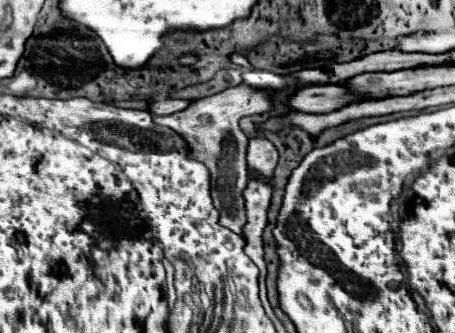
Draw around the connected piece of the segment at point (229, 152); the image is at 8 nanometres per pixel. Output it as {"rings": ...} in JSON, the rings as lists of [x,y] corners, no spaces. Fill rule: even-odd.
{"rings":[[[236,85],[222,93],[194,101],[194,105],[190,105],[190,109],[186,109],[186,111],[152,117],[158,125],[170,127],[176,133],[180,133],[188,141],[188,145],[192,149],[192,157],[210,167],[214,207],[218,207],[218,211],[220,211],[220,223],[224,227],[232,229],[234,233],[242,233],[242,225],[246,223],[242,189],[246,187],[248,137],[238,127],[238,121],[244,115],[256,115],[256,113],[268,111],[270,95],[272,95],[272,91],[260,91],[260,89],[252,89],[248,85]]]}

